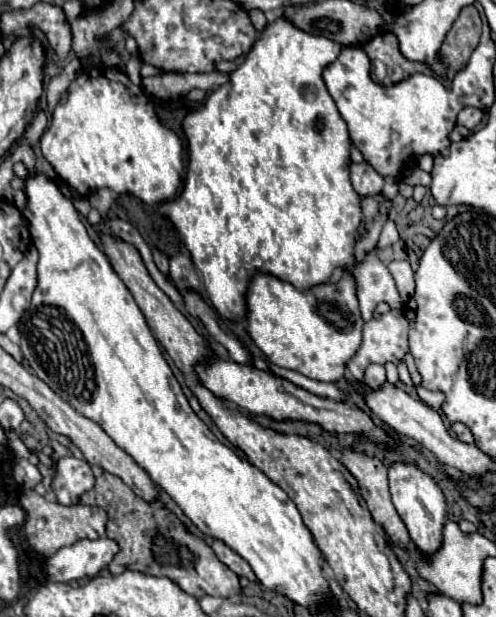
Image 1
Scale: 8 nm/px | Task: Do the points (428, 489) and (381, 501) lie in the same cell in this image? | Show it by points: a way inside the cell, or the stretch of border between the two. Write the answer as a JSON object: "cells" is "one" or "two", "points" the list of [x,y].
{"cells":"two","points":[[388,468],[388,482],[392,502],[410,535]]}

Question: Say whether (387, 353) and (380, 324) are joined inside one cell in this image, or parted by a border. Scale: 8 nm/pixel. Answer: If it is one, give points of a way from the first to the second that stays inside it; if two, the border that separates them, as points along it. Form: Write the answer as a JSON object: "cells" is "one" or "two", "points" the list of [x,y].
{"cells":"one","points":[[386,352]]}

